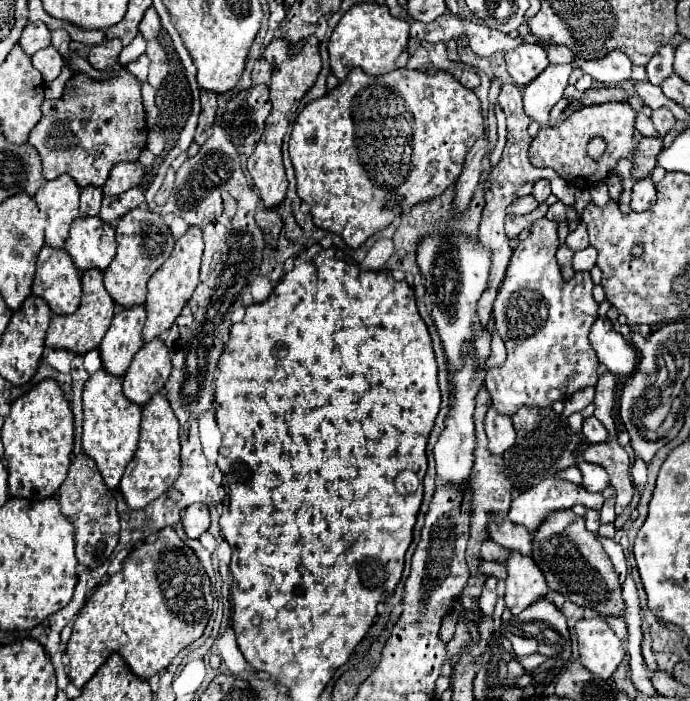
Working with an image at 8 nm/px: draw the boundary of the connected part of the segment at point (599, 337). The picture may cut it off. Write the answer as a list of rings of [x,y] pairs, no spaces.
[[[598,317],[590,329],[590,343],[598,355],[600,365],[604,365],[612,375],[628,379],[638,367],[636,349],[612,329],[606,317]]]

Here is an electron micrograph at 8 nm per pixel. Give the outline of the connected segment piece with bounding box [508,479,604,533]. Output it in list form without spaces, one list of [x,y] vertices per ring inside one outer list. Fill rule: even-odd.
[[[544,479],[542,483],[538,483],[538,487],[520,493],[512,501],[508,517],[510,517],[512,523],[518,523],[518,525],[526,527],[530,533],[534,533],[546,521],[546,517],[550,517],[556,511],[568,511],[568,509],[572,509],[580,501],[584,501],[584,505],[592,507],[592,509],[600,509],[602,503],[604,503],[604,499],[600,497],[600,493],[588,493],[582,487],[578,487],[578,485],[574,485],[574,483],[566,481],[566,479]]]

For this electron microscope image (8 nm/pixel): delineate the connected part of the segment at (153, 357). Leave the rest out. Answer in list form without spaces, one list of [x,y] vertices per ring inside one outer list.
[[[162,339],[146,343],[132,359],[130,369],[122,377],[126,399],[146,405],[154,393],[158,393],[172,371],[168,349]]]

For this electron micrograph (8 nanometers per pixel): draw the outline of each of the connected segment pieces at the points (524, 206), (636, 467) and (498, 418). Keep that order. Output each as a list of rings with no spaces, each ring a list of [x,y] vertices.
[[[518,197],[510,207],[508,207],[508,215],[528,215],[538,207],[538,203],[534,203],[534,197]]]
[[[642,459],[634,461],[634,465],[632,465],[632,479],[634,479],[638,489],[642,489],[646,485],[646,463]]]
[[[492,407],[486,413],[486,435],[488,435],[488,451],[490,455],[502,455],[508,447],[512,447],[516,433],[512,427],[512,419],[506,415],[498,415]]]

